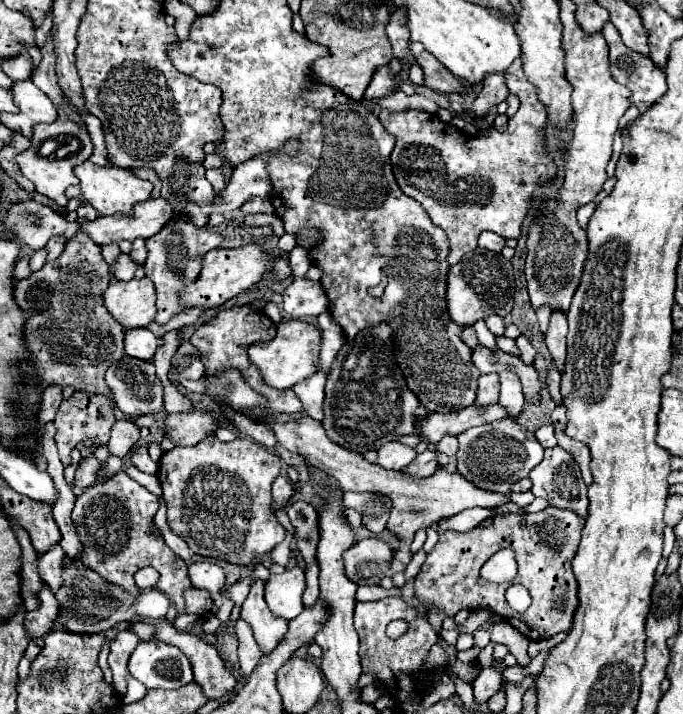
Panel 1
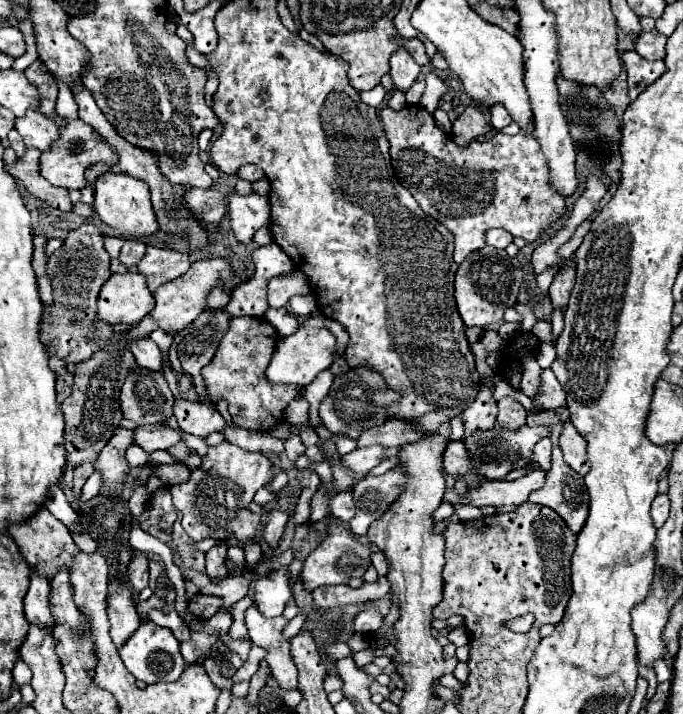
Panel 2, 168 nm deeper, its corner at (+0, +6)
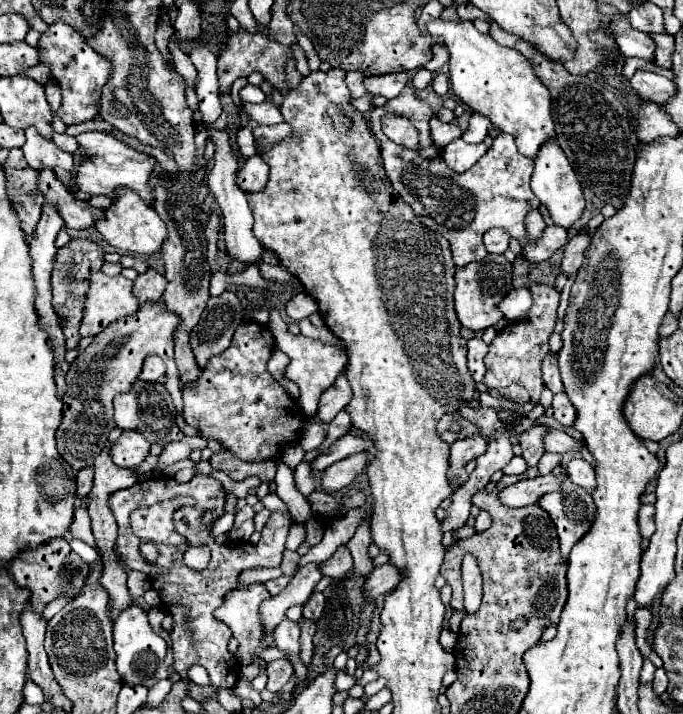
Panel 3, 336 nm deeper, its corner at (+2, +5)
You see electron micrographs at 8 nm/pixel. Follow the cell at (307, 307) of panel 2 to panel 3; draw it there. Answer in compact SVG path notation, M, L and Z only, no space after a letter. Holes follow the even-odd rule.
M300 292L298 296L294 296L288 304L286 304L286 314L292 318L292 320L302 320L310 314L318 312L318 306L316 302L312 300L312 296L308 296L306 292Z

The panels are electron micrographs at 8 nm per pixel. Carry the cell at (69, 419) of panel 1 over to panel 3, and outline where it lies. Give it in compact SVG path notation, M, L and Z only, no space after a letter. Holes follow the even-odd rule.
M164 300L142 302L138 312L112 322L104 332L100 332L94 342L72 362L66 384L68 390L62 398L62 424L56 430L56 444L60 456L78 472L84 466L92 466L94 458L108 446L108 434L116 426L112 398L118 392L128 392L140 374L144 358L158 354L166 364L165 387L172 396L177 412L183 412L182 391L179 370L174 360L174 332L180 324L176 314L164 310Z

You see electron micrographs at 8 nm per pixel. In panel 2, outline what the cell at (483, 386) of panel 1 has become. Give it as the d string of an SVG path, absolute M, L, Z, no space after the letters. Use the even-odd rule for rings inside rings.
M488 379L482 385L476 401L462 413L462 421L464 421L464 437L462 439L474 435L476 431L488 431L494 427L498 407L496 407L496 401L492 397L490 385L492 385L492 381Z

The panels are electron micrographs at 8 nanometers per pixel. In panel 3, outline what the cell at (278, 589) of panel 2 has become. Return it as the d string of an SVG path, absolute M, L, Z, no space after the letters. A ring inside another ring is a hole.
M250 584L250 586L244 586L244 588L238 588L234 592L230 592L226 598L224 598L224 606L216 610L216 618L222 620L230 630L232 630L232 636L240 642L238 650L236 650L236 658L240 660L242 666L250 664L250 658L252 654L258 654L262 660L266 662L272 662L272 660L278 660L278 658L284 658L284 654L276 648L276 646L270 646L270 648L262 648L262 622L260 622L260 602L262 600L268 600L270 598L270 592L266 590L264 584Z

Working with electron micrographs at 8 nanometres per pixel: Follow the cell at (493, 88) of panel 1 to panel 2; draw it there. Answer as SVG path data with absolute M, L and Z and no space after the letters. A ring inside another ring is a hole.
M476 105L466 107L466 111L456 119L454 127L452 127L452 141L458 147L466 147L474 137L484 135L488 129L488 115L482 113L482 109L478 109Z

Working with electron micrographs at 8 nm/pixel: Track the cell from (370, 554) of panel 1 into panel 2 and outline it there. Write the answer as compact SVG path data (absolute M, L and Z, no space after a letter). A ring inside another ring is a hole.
M330 515L326 517L326 525L328 525L328 537L306 557L302 567L300 577L304 591L314 591L316 587L322 585L340 585L352 577L362 577L370 565L370 555L372 555L370 545L362 545L358 537L354 537L340 521L330 519Z

